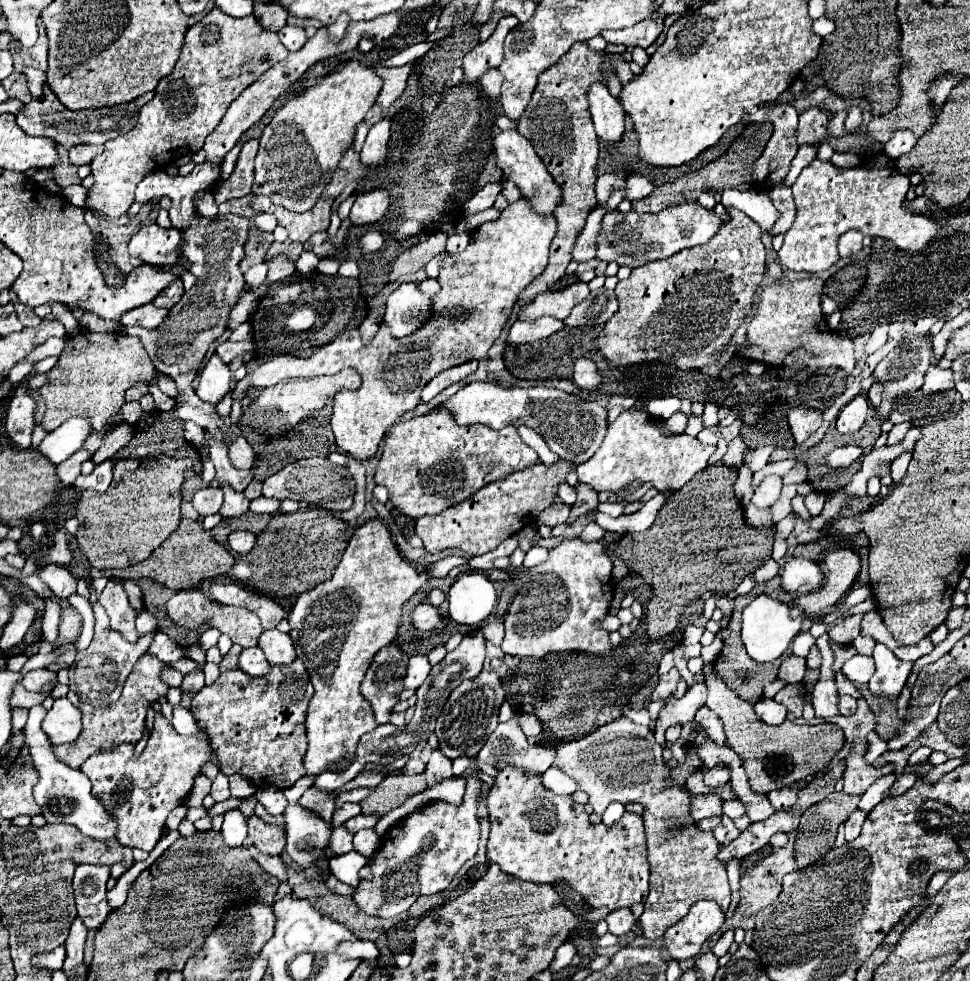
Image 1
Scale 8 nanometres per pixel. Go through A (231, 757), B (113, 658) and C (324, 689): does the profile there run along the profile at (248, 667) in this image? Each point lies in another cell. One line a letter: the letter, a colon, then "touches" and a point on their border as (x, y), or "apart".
A: touches (253, 675)
B: apart
C: apart

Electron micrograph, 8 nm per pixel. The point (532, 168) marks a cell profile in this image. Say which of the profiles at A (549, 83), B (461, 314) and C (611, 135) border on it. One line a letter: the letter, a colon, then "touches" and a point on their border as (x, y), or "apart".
A: touches (544, 165)
B: touches (534, 211)
C: apart

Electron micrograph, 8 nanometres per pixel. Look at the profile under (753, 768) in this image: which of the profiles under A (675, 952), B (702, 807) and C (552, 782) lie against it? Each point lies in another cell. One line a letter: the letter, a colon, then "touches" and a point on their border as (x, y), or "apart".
A: apart
B: apart
C: apart

